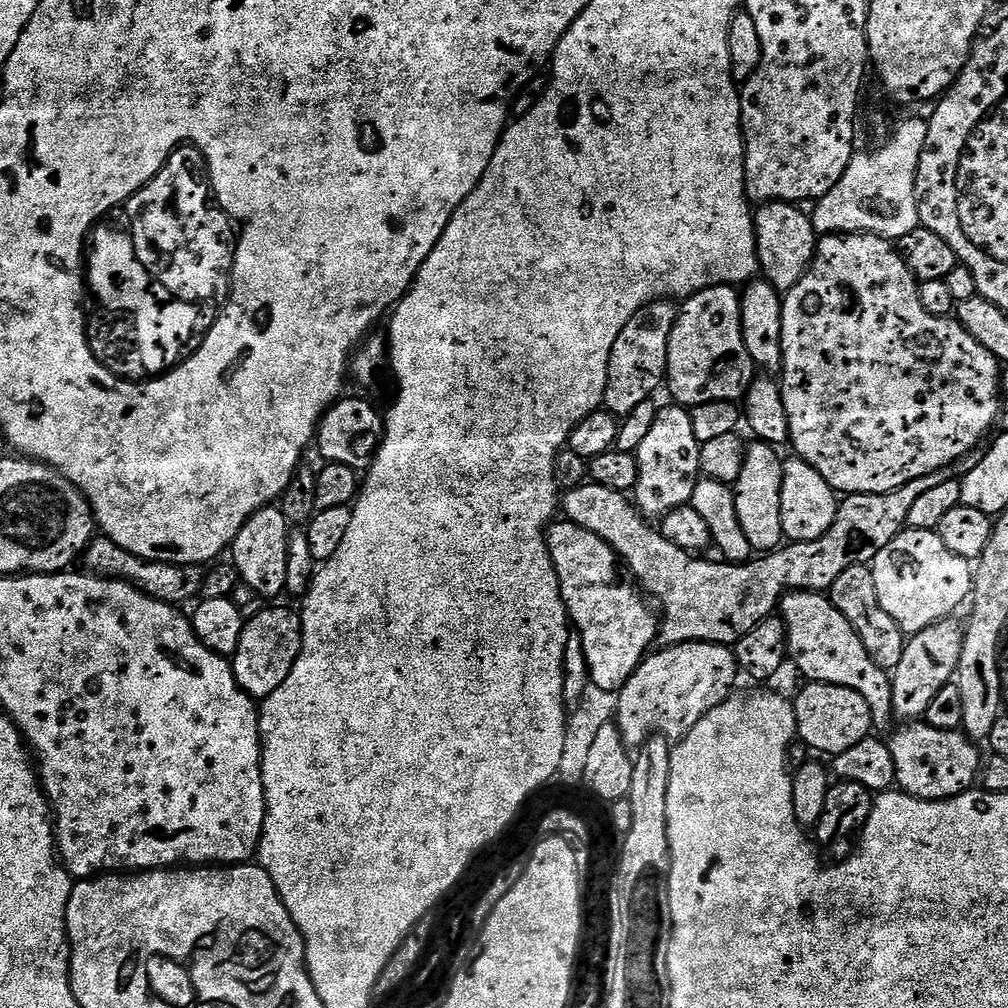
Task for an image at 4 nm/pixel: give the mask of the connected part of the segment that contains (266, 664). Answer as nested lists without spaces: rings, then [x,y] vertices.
[[[276,608],[273,612],[260,610],[255,617],[249,619],[242,630],[238,650],[230,657],[232,673],[241,690],[248,693],[257,702],[262,702],[270,694],[274,694],[274,690],[278,690],[278,686],[282,686],[282,682],[290,678],[290,670],[302,650],[303,637],[299,611],[287,612],[284,608]]]

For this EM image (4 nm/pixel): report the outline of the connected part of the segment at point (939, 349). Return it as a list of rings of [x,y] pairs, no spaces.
[[[841,232],[824,234],[817,239],[816,253],[812,265],[806,270],[797,284],[782,299],[782,383],[781,398],[784,400],[786,417],[789,419],[790,447],[799,459],[804,460],[838,494],[857,496],[866,494],[886,494],[890,490],[898,490],[906,486],[906,482],[914,482],[914,478],[922,478],[926,474],[934,474],[955,460],[960,460],[968,452],[977,451],[981,447],[980,439],[999,421],[1002,401],[1000,401],[1000,368],[1001,361],[994,358],[971,334],[961,326],[959,320],[946,316],[935,316],[922,306],[920,301],[920,285],[916,275],[908,268],[908,263],[900,255],[897,245],[884,236],[875,236],[872,232]]]

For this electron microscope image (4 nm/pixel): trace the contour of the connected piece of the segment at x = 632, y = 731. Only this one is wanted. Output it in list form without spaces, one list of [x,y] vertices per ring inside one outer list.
[[[690,642],[689,644],[673,644],[653,651],[644,657],[644,661],[634,670],[634,674],[625,682],[619,690],[618,706],[614,723],[620,732],[624,743],[629,749],[639,749],[652,735],[666,736],[669,741],[679,742],[685,734],[694,730],[698,722],[710,710],[714,710],[719,704],[724,703],[733,695],[738,677],[738,665],[736,653],[727,644],[707,644],[706,642]]]

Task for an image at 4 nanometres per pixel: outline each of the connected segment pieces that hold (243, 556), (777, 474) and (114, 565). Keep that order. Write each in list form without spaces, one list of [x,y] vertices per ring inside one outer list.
[[[279,507],[260,508],[248,519],[246,526],[238,530],[230,549],[231,563],[236,565],[243,587],[257,592],[260,596],[285,595],[286,558],[288,557],[288,538],[290,525]]]
[[[753,442],[747,445],[744,454],[742,474],[738,474],[734,491],[738,506],[738,522],[746,533],[753,553],[767,554],[776,551],[785,543],[782,530],[782,478],[784,477],[784,460],[777,449],[769,443]]]
[[[103,534],[93,536],[88,549],[84,551],[82,564],[93,576],[104,576],[108,580],[127,580],[150,598],[173,606],[185,606],[184,604],[188,603],[191,605],[204,591],[206,572],[201,565],[171,564],[154,562],[150,558],[138,558],[138,554],[130,554],[130,550],[122,550],[118,542]]]

